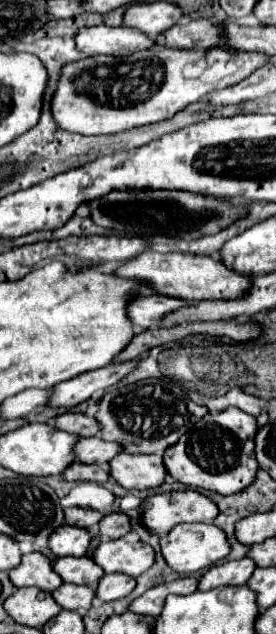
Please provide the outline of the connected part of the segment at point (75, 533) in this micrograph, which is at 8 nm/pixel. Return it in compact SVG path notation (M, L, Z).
M63 524L49 538L49 548L57 556L85 556L93 536L87 528Z

